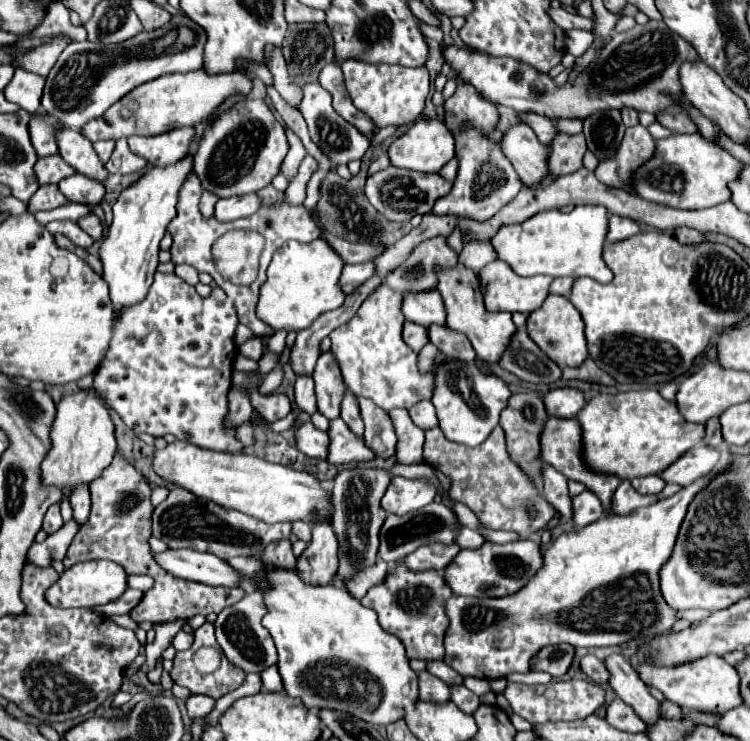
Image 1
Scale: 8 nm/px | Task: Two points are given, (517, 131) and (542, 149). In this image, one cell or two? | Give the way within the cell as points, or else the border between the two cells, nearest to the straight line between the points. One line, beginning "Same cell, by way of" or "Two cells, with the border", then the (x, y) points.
Same cell, by way of (519, 148)

